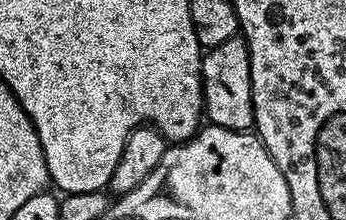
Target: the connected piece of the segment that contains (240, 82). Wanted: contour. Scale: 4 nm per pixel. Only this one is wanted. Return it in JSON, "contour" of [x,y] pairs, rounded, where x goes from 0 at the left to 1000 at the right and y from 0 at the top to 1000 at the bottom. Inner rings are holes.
{"contour":[[[699,164],[650,182],[627,218],[584,250],[587,514],[616,573],[665,591],[723,595],[737,568],[731,509],[731,400],[725,395],[725,241]]]}

